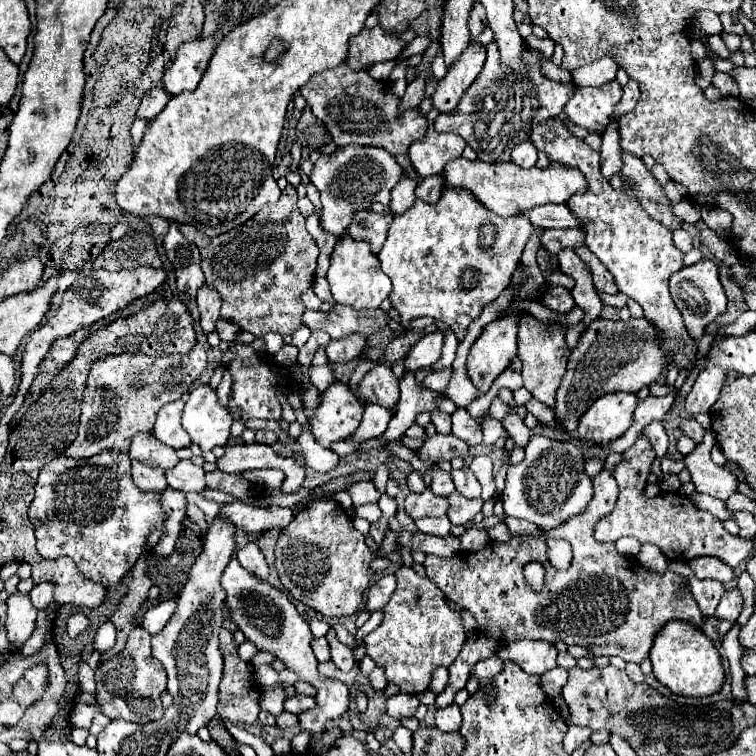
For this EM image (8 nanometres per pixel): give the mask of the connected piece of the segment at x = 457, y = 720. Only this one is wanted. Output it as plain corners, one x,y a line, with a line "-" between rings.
450,704
446,708
438,708
436,714
436,726
442,730
442,732
452,732
452,730
458,730
460,724
462,724
462,716
460,716
460,706
458,704

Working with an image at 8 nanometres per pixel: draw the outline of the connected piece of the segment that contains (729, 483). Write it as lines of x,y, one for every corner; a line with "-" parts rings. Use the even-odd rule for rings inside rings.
706,430
706,436
696,446
696,450
690,452
688,456
684,456
682,460
686,464
686,470
692,474
696,492
706,492
714,498
728,500
736,492
738,478
726,466
718,466
710,460
712,438
714,438
714,434
710,430

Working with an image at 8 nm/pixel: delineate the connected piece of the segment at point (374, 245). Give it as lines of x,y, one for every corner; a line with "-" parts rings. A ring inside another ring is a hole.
364,210
364,212
358,212
352,220
352,224
348,226
348,234
356,240
366,240
370,242
370,248
374,254
380,252
384,240
386,240
386,234
388,234
388,228
390,228
390,222
392,222
392,216
384,216
384,214
376,214
372,210

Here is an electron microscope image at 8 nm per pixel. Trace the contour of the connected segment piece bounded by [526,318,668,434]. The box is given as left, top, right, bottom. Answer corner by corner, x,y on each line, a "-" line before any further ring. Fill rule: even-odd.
596,318
582,332
570,354
568,372
564,374
562,386
556,394
556,414
552,408
540,404
534,398
526,404
526,408
538,418
540,424
550,428
558,428
562,424
566,432
574,434
578,418
586,412
592,400
618,390
638,392
642,386
656,382
666,366
668,360
664,360
664,348
660,348
660,340
656,340
656,328
652,328
648,318
630,318
628,322
-
556,416
560,422
556,420

